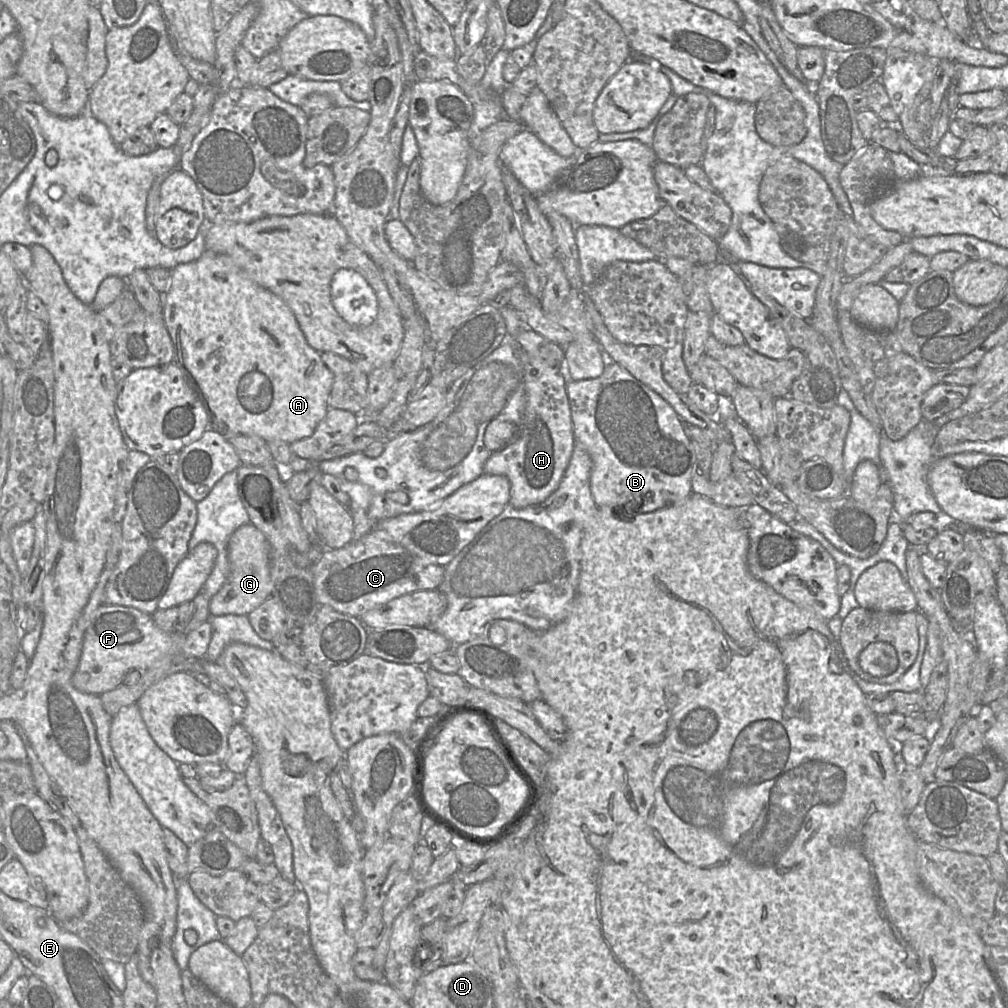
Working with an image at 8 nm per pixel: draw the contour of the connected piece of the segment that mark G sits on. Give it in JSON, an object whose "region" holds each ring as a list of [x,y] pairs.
{"region":[[[252,523],[240,526],[228,542],[230,573],[218,593],[210,599],[211,616],[248,615],[270,597],[272,582],[269,569],[270,544],[265,534]]]}

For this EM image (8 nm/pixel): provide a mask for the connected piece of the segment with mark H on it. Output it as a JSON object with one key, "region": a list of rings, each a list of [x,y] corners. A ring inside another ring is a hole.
{"region":[[[519,347],[525,378],[526,402],[519,434],[494,453],[484,465],[484,473],[505,476],[510,482],[509,503],[524,508],[546,500],[559,486],[571,459],[576,439],[571,420],[567,383],[559,367],[527,355]]]}

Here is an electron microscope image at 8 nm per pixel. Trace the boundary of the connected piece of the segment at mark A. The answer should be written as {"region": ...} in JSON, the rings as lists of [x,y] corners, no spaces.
{"region":[[[206,252],[200,259],[180,264],[172,269],[170,287],[163,295],[162,316],[175,347],[174,363],[181,367],[188,378],[188,383],[199,393],[210,420],[209,429],[225,437],[249,435],[261,437],[267,442],[281,440],[292,444],[297,440],[310,437],[330,409],[328,399],[334,376],[323,363],[321,353],[307,343],[295,315],[287,304],[279,296],[250,279],[229,257]]]}

